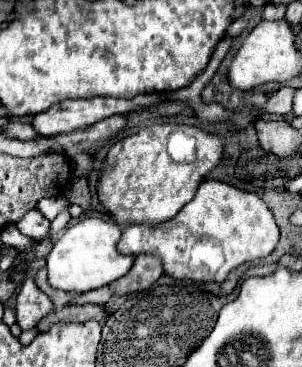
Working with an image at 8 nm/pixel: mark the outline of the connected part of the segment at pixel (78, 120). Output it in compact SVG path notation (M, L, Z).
M140 94L132 100L124 100L124 98L88 98L88 100L64 100L60 104L54 104L50 110L36 114L32 120L32 126L36 128L36 132L40 136L56 136L56 134L68 134L68 132L76 132L76 130L84 130L94 126L96 122L114 116L116 112L132 112L140 106L150 106L160 98L160 94Z

